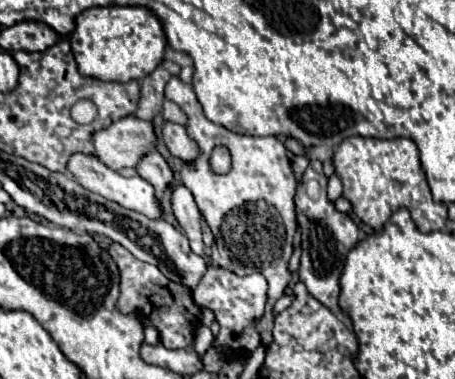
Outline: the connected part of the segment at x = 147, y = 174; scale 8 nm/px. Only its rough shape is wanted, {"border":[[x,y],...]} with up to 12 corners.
{"border":[[157,150],[141,156],[135,170],[163,192],[173,180]]}

